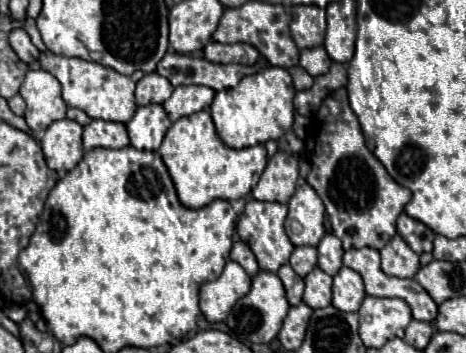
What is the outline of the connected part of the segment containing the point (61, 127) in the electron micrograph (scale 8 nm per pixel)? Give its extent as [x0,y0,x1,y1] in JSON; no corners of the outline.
[41,118,83,172]

